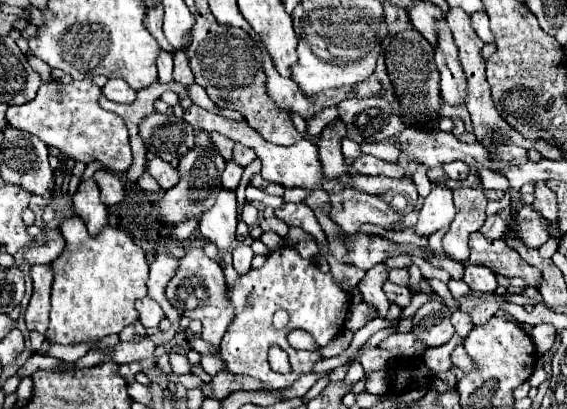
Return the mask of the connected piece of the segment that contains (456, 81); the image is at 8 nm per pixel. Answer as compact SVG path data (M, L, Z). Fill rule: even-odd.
M448 25L440 27L440 43L436 47L436 67L440 71L440 93L448 105L464 105L468 97L468 81L458 59L458 47L454 45Z

